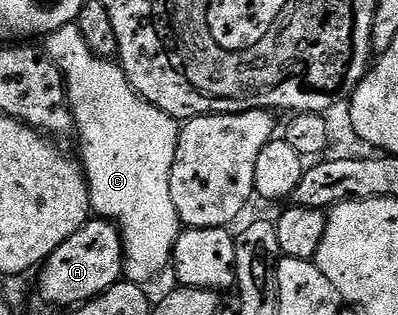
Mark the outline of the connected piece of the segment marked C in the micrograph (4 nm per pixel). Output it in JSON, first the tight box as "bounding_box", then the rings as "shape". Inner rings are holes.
{"bounding_box":[46,23,182,285],"shape":[[[75,23],[53,32],[47,37],[46,44],[48,57],[60,67],[64,76],[68,104],[72,107],[72,122],[75,131],[80,131],[78,156],[88,178],[93,213],[111,220],[120,230],[120,241],[124,243],[124,276],[133,284],[147,285],[147,280],[155,281],[169,267],[172,247],[182,231],[170,198],[170,166],[174,166],[174,150],[178,146],[181,125],[170,114],[143,100],[130,86],[119,63],[95,56]]]}

